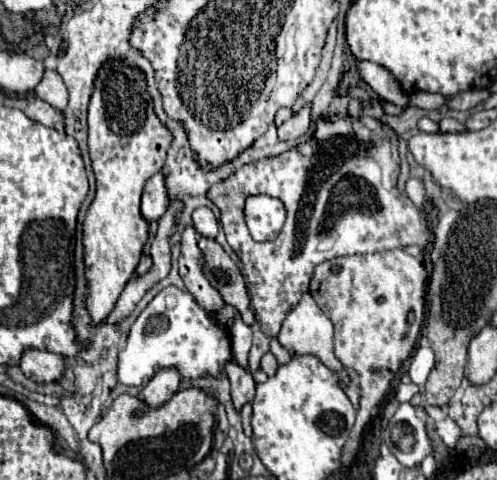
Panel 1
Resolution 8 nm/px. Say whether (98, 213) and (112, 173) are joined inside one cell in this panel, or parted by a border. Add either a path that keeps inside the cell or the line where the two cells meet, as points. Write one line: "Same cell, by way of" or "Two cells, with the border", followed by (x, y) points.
Same cell, by way of (115, 188)

